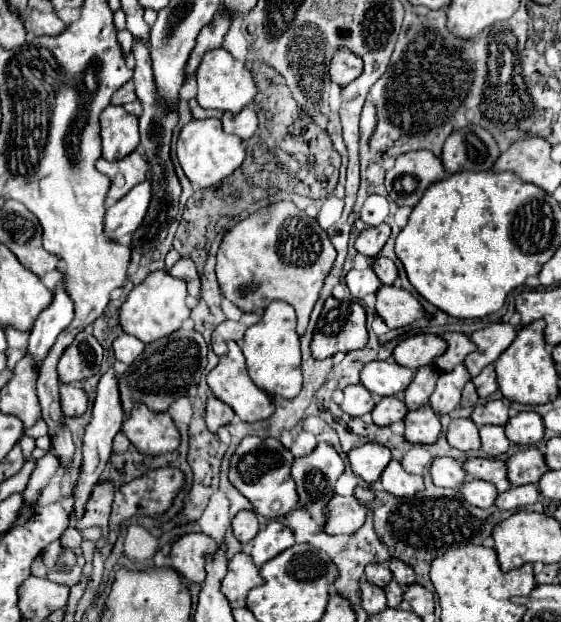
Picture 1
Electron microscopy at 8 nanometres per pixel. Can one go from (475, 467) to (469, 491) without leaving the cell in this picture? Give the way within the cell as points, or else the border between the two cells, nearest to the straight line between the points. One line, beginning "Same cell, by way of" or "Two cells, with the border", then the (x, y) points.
Two cells, with the border (467, 479), (478, 479), (481, 481), (492, 483), (494, 486), (496, 486), (499, 493)

